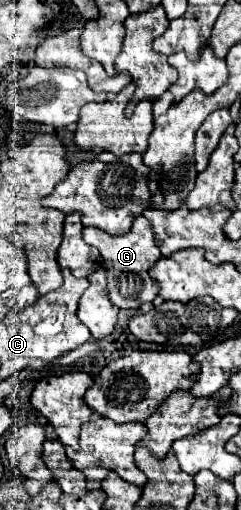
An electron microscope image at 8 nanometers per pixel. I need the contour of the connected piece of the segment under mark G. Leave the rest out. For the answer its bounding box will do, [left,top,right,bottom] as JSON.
[83,214,161,308]

